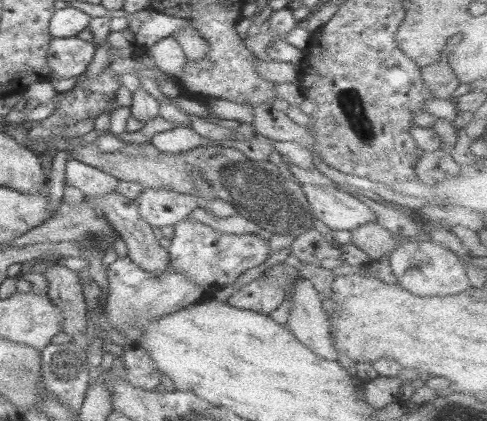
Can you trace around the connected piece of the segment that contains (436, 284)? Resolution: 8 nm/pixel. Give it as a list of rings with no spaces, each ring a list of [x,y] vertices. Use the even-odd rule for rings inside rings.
[[[430,238],[404,241],[389,254],[390,268],[398,285],[416,296],[448,296],[470,288],[469,278],[458,255]]]

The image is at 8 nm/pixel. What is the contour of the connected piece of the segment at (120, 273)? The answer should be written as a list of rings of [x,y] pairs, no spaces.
[[[118,257],[116,261],[106,266],[106,274],[106,278],[109,280],[106,303],[108,322],[128,342],[138,340],[145,322],[157,319],[162,315],[175,313],[189,304],[209,297],[215,291],[214,287],[206,290],[205,287],[192,285],[191,280],[177,271],[171,263],[160,276],[154,276],[132,262],[131,258]]]

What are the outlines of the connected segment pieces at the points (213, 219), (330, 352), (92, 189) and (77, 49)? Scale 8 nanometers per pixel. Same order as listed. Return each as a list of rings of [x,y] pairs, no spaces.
[[[201,206],[195,208],[188,217],[196,222],[211,226],[215,231],[228,234],[252,234],[261,229],[261,226],[258,226],[255,222],[250,222],[250,219],[244,218],[240,214],[232,217],[218,217],[206,213]]]
[[[296,280],[288,295],[293,296],[288,330],[306,344],[314,354],[326,360],[336,360],[336,350],[330,342],[331,324],[323,308],[323,296],[309,280]]]
[[[70,157],[66,161],[65,184],[78,188],[84,196],[112,192],[118,183],[115,176],[99,168]]]
[[[79,37],[51,38],[47,63],[55,78],[72,78],[82,74],[93,59],[96,46]]]

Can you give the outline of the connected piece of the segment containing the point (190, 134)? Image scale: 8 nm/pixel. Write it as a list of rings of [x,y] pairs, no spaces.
[[[176,127],[159,132],[152,137],[151,143],[163,153],[183,154],[198,146],[218,146],[217,141],[210,140],[194,132],[192,127]]]

